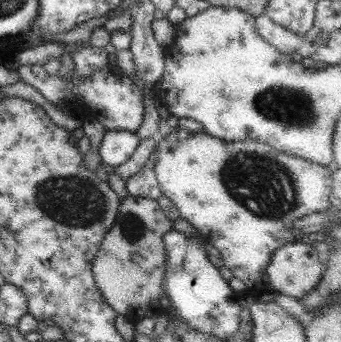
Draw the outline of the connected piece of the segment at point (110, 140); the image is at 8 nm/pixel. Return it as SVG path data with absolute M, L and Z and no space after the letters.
M106 130L99 152L101 162L117 169L132 157L139 142L134 132Z

